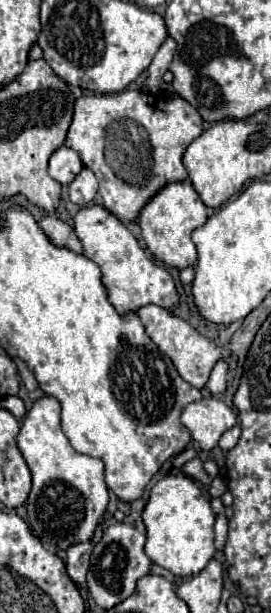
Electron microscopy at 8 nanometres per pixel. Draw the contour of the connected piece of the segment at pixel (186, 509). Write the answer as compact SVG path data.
M178 473L160 479L144 507L142 521L146 525L146 555L154 565L172 571L176 577L188 577L200 573L208 561L214 557L214 511L210 501L204 499L196 483Z

